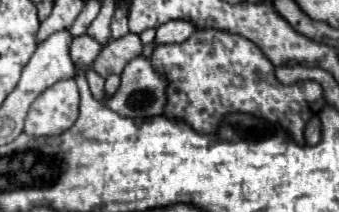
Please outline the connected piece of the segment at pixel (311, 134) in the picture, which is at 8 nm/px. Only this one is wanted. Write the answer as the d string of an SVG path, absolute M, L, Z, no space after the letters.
M313 116L311 122L307 124L307 128L305 128L305 138L307 138L307 144L309 144L309 146L319 144L319 140L321 140L321 120L319 120L317 116Z

